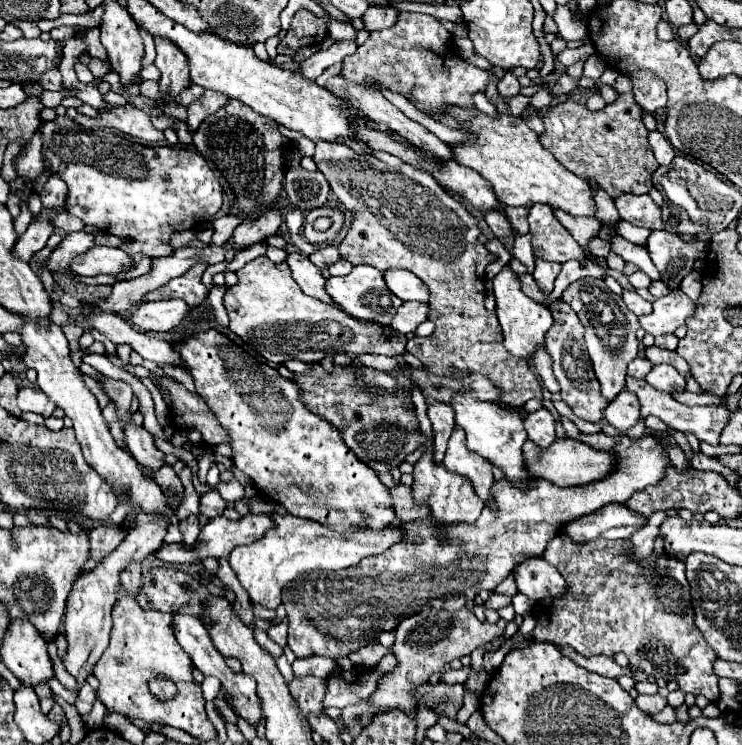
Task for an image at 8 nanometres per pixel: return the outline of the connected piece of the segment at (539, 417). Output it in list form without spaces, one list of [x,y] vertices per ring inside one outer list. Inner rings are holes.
[[[540,408],[536,412],[526,414],[524,428],[528,432],[528,438],[532,442],[536,442],[540,448],[548,448],[556,440],[554,416],[546,408]]]

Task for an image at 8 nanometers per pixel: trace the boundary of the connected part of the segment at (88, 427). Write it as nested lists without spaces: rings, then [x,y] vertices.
[[[34,320],[26,322],[26,328],[22,328],[22,342],[26,344],[24,364],[28,368],[34,368],[38,372],[38,386],[40,390],[66,412],[66,416],[72,418],[76,438],[82,446],[86,462],[116,490],[120,496],[120,504],[138,504],[138,512],[154,512],[154,514],[166,514],[170,518],[170,524],[166,528],[164,544],[182,544],[182,534],[178,530],[178,520],[174,518],[170,506],[166,504],[166,496],[160,490],[160,486],[146,474],[142,474],[140,464],[130,456],[130,452],[116,446],[110,428],[102,416],[102,410],[94,398],[94,394],[84,386],[80,380],[78,368],[72,364],[70,348],[64,332],[60,328],[34,328]]]

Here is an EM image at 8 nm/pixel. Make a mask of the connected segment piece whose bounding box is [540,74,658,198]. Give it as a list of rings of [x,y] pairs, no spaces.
[[[620,74],[616,78],[614,90],[618,92],[616,102],[608,104],[604,110],[600,112],[590,112],[584,104],[576,104],[576,102],[562,102],[558,106],[554,106],[548,114],[544,114],[542,122],[544,122],[544,134],[540,136],[540,142],[544,148],[548,148],[554,158],[558,162],[562,162],[564,168],[568,168],[570,172],[574,172],[580,178],[594,178],[612,198],[622,194],[622,192],[630,192],[630,194],[648,194],[648,190],[652,188],[652,172],[658,168],[658,162],[654,160],[652,148],[646,140],[646,128],[642,124],[642,108],[636,104],[634,94],[632,94],[632,82],[628,80],[628,76]]]

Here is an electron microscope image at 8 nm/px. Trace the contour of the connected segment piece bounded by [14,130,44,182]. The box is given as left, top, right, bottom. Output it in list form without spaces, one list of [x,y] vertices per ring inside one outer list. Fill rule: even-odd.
[[[40,130],[34,132],[34,136],[30,138],[30,142],[26,144],[26,148],[16,154],[14,158],[14,168],[18,172],[18,176],[24,176],[28,180],[36,180],[38,174],[42,172],[42,138],[40,138]]]

